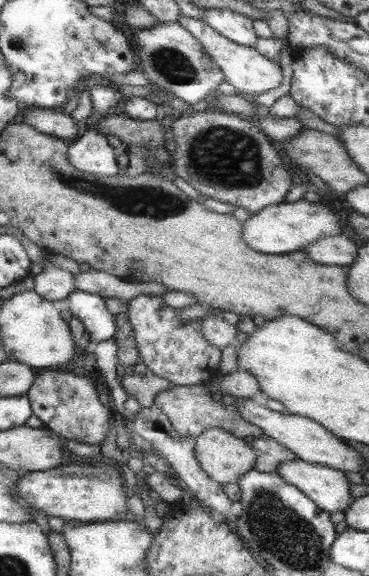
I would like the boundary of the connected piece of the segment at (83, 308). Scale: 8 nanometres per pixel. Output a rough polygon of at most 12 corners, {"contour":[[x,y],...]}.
{"contour":[[75,290],[70,314],[77,315],[93,345],[117,334],[105,297]]}

